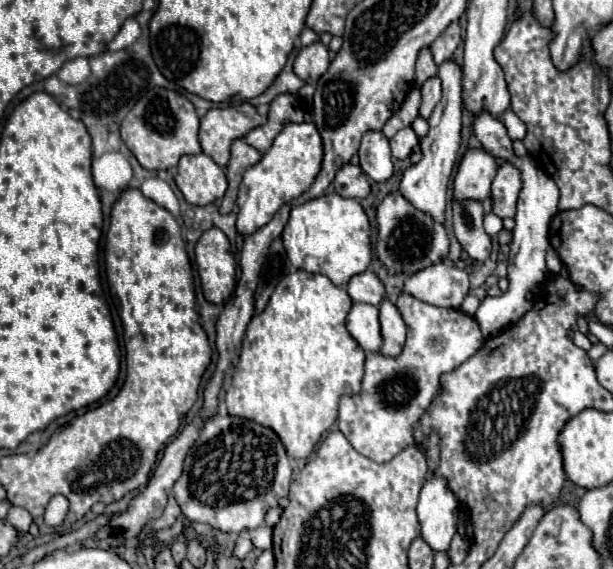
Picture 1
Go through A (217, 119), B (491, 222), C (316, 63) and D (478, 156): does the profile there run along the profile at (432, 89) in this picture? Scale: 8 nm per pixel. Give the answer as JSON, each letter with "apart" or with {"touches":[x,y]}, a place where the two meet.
{"A":"apart","B":"apart","C":"apart","D":"apart"}

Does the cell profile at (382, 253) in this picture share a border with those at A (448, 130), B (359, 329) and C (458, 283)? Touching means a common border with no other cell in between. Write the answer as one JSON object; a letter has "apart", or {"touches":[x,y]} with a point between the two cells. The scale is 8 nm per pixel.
{"A":{"touches":[419,209]},"B":"apart","C":{"touches":[430,266]}}

